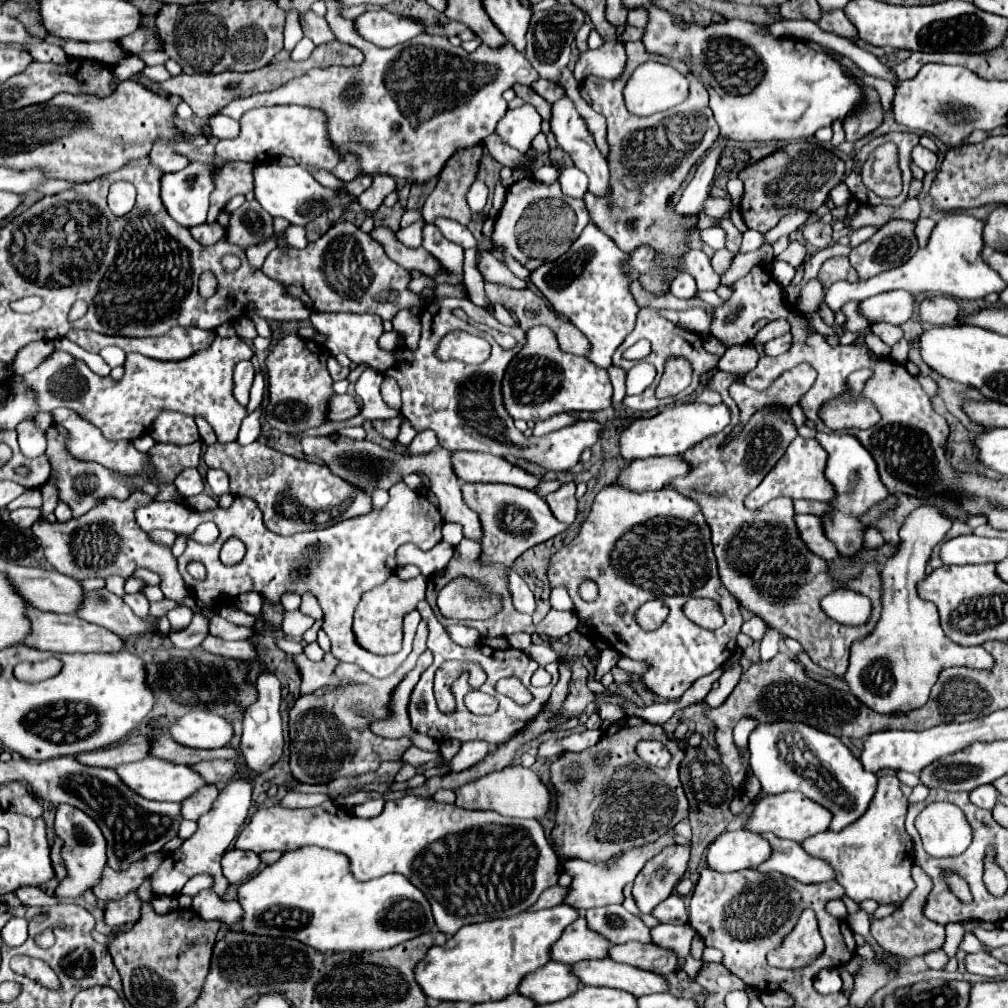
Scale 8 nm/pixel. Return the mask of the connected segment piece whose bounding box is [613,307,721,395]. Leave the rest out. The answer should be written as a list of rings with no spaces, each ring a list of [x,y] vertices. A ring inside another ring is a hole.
[[[641,307],[641,309],[639,309],[639,317],[637,317],[637,325],[635,325],[633,333],[619,345],[617,353],[613,355],[613,365],[615,365],[615,367],[621,367],[623,371],[629,371],[629,369],[635,365],[635,361],[623,359],[623,351],[625,351],[627,347],[631,347],[633,343],[637,343],[639,339],[649,339],[649,341],[651,341],[651,353],[649,353],[649,357],[643,359],[643,361],[649,361],[649,363],[655,365],[657,377],[663,375],[663,361],[665,361],[667,357],[671,357],[671,355],[683,355],[683,357],[687,357],[687,359],[693,363],[693,383],[691,383],[691,385],[687,387],[687,391],[685,391],[685,393],[689,393],[689,395],[699,387],[699,377],[701,377],[703,373],[707,373],[709,369],[713,369],[713,367],[717,365],[717,361],[721,359],[719,355],[711,355],[711,353],[707,353],[707,351],[703,349],[703,339],[701,339],[701,335],[691,333],[691,331],[685,331],[685,329],[677,327],[675,323],[671,323],[669,319],[663,319],[663,317],[659,315],[659,309]]]

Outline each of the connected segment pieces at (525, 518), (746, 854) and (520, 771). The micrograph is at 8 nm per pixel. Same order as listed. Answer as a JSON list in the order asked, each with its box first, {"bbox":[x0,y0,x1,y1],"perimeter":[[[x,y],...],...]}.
[{"bbox":[463,483,567,615],"perimeter":[[[465,483],[463,485],[463,499],[465,503],[479,513],[483,523],[483,563],[503,563],[509,571],[509,589],[513,595],[513,605],[517,611],[533,615],[535,613],[535,597],[527,583],[513,570],[513,561],[525,553],[529,547],[535,547],[567,529],[561,521],[555,519],[547,501],[539,497],[531,489],[503,485],[503,483]]]},{"bbox":[707,829,771,873],"perimeter":[[[747,829],[725,831],[709,845],[707,851],[709,867],[723,873],[759,867],[767,857],[771,857],[769,841]]]},{"bbox":[455,765,551,819],"perimeter":[[[513,765],[495,773],[487,773],[455,789],[455,795],[457,795],[455,805],[463,809],[491,809],[505,817],[533,817],[533,819],[541,819],[547,813],[549,801],[551,801],[551,793],[539,781],[539,777],[531,769],[525,769],[521,765]]]}]

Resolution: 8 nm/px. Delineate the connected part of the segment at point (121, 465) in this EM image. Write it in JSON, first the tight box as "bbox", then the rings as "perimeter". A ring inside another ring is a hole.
{"bbox":[53,409,147,477],"perimeter":[[[55,409],[53,417],[55,417],[55,423],[63,425],[67,429],[67,433],[69,433],[71,445],[67,445],[67,451],[73,453],[71,457],[75,457],[79,461],[95,461],[95,463],[105,465],[107,469],[127,473],[131,477],[141,473],[141,469],[143,469],[143,465],[147,461],[147,455],[137,451],[131,441],[107,441],[103,437],[103,433],[95,425],[91,425],[89,421],[83,421],[83,417],[79,417],[79,413],[69,411],[69,409]]]}

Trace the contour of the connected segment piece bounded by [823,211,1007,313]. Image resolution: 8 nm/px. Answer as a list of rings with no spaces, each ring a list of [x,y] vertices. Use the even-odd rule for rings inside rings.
[[[951,211],[943,215],[935,229],[931,231],[931,237],[927,241],[925,249],[919,249],[911,261],[903,263],[899,269],[891,269],[887,273],[879,273],[879,277],[871,277],[867,281],[857,281],[857,283],[847,283],[847,281],[837,281],[831,285],[825,293],[825,305],[831,311],[839,311],[847,301],[863,301],[865,297],[849,297],[849,295],[879,295],[895,289],[905,289],[911,293],[937,293],[937,295],[951,295],[955,299],[983,299],[989,293],[1001,293],[1007,283],[989,269],[979,253],[983,247],[983,221],[975,219],[965,213]]]

